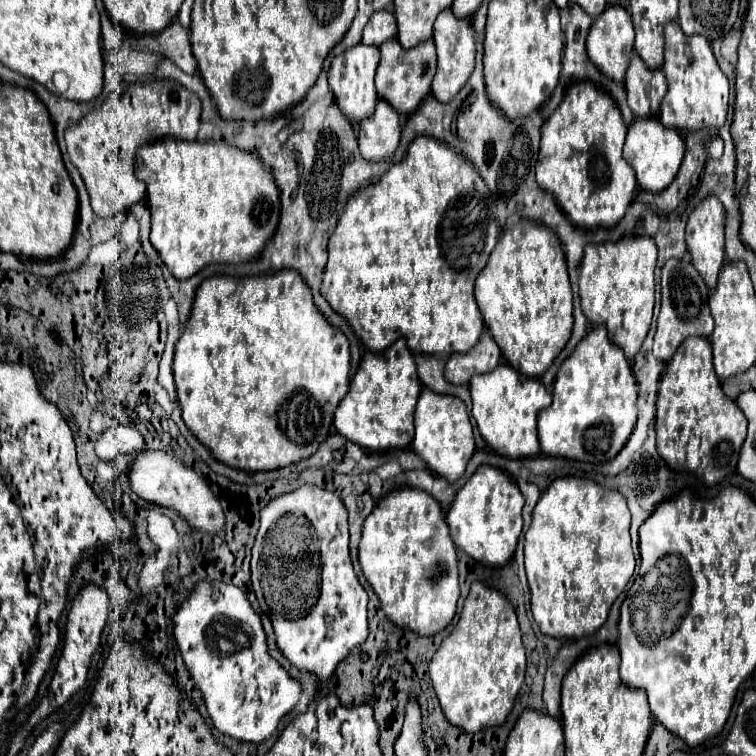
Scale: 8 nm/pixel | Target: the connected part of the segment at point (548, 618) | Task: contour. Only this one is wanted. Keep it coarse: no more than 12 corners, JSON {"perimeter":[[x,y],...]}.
{"perimeter":[[555,479],[525,533],[531,611],[595,633],[635,571],[619,491]]}

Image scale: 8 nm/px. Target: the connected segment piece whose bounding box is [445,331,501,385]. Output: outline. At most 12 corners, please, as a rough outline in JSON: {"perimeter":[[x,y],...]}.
{"perimeter":[[485,331],[469,353],[453,353],[445,379],[467,385],[501,363],[501,349]]}

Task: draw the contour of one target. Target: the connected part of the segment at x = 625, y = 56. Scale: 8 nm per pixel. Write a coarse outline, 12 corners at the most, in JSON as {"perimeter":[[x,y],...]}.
{"perimeter":[[607,7],[587,35],[587,55],[623,81],[635,31],[627,9]]}

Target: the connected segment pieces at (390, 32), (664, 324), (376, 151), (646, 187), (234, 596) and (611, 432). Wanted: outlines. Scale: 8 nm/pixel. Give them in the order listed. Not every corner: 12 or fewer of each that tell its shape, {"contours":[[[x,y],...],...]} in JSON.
{"contours":[[[377,11],[365,25],[363,43],[379,47],[397,37],[391,11]],[[689,259],[661,273],[653,355],[709,337],[709,289]],[[379,99],[359,123],[367,161],[393,157],[401,137],[399,113]],[[657,119],[629,125],[623,157],[643,191],[677,177],[685,143]],[[197,581],[173,633],[215,729],[271,737],[301,685],[247,595]],[[595,327],[539,413],[543,455],[607,463],[637,421],[631,367]]]}

